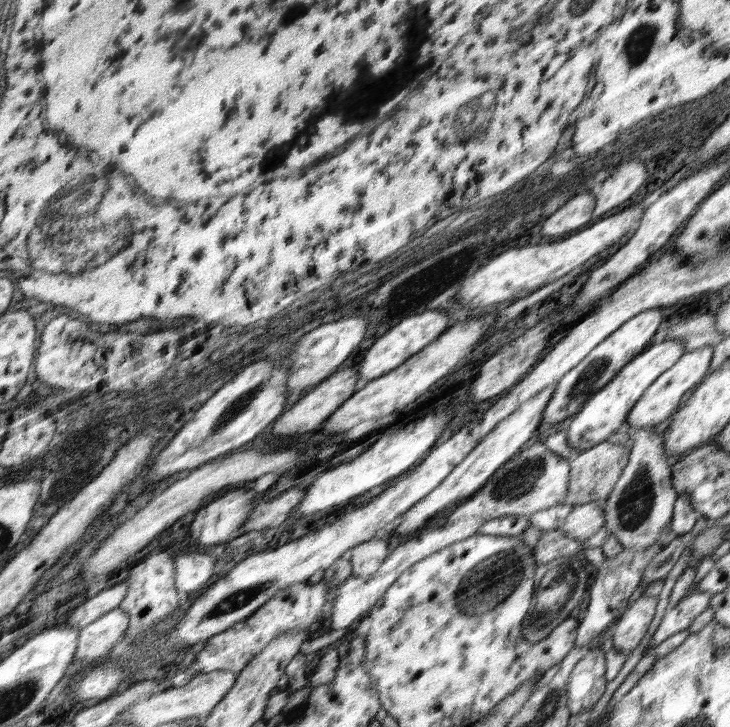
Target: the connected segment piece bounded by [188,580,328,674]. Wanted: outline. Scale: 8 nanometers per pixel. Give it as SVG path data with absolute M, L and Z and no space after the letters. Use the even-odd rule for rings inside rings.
M306 580L286 587L285 590L274 594L270 601L266 601L253 617L246 618L233 628L218 634L217 637L210 638L204 649L200 650L194 662L188 667L188 671L196 669L198 674L217 671L232 671L236 674L242 672L248 664L256 660L265 646L276 638L284 634L294 634L294 632L310 634L308 628L312 620L316 618L316 612L326 602L326 594L328 590L326 590L325 580L321 580L318 585L308 583Z

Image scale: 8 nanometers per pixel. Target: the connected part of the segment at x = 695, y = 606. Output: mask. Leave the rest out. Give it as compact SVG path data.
M710 591L692 593L690 596L684 597L676 606L673 606L672 610L665 612L659 630L656 630L651 637L650 643L653 649L670 636L686 631L690 624L696 620L696 616L708 609L712 596L714 593Z

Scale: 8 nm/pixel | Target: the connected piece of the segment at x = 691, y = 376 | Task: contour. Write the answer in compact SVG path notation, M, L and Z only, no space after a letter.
M705 346L698 350L693 350L684 354L680 361L672 368L662 373L648 389L645 390L644 396L637 402L634 409L630 412L624 428L630 426L652 426L654 427L659 422L662 422L678 409L681 397L692 390L698 382L706 376L706 372L710 368L710 361L712 358L713 347Z

